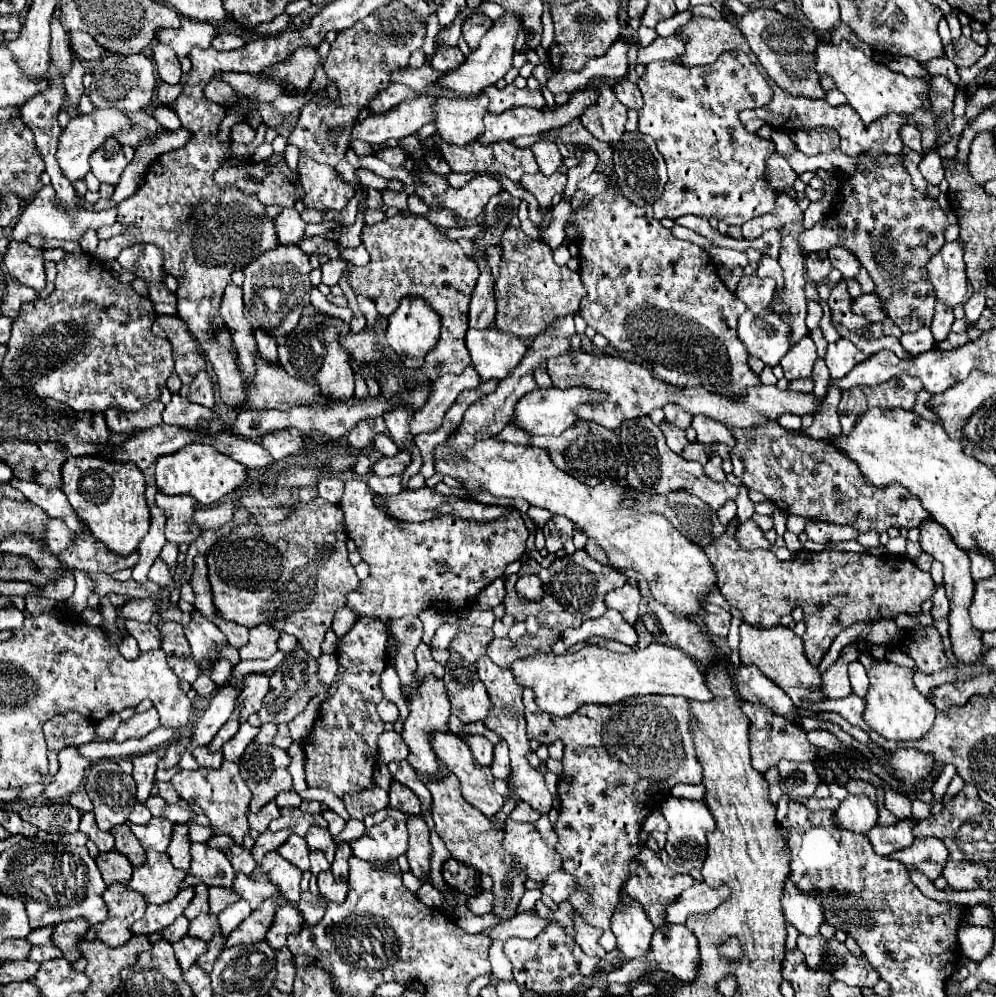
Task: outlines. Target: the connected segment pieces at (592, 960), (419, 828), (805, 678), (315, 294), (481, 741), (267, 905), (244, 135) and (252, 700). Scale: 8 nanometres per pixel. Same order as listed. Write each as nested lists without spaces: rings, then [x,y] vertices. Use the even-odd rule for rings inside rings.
[[[578,946],[574,948],[574,956],[576,956],[576,962],[580,966],[580,974],[584,974],[584,976],[590,976],[594,972],[596,964],[600,962],[598,956],[586,956]]]
[[[406,816],[406,824],[408,824],[408,850],[406,850],[406,858],[410,864],[410,870],[414,872],[414,876],[426,876],[428,880],[428,872],[430,872],[430,828],[424,822],[422,816]]]
[[[750,624],[740,626],[740,660],[742,664],[754,664],[766,678],[770,678],[776,686],[780,686],[788,696],[796,698],[808,698],[812,702],[822,700],[820,690],[814,690],[820,686],[820,674],[818,670],[808,662],[802,638],[798,638],[792,628],[788,626],[770,626],[770,628],[756,628]],[[800,670],[808,670],[808,674],[800,674]]]
[[[316,286],[312,288],[312,306],[314,306],[316,310],[326,312],[326,314],[332,314],[332,316],[334,316],[334,310],[336,310],[336,306],[330,304],[328,298],[326,298],[324,294],[320,294],[320,290],[318,290]]]
[[[482,734],[470,736],[470,738],[466,738],[466,744],[470,746],[476,762],[486,764],[486,766],[492,764],[492,748],[494,748],[494,746],[492,746],[492,742],[490,742],[486,736],[482,736]]]
[[[276,896],[272,900],[264,900],[264,904],[260,904],[260,908],[248,916],[248,920],[244,920],[234,932],[228,934],[226,946],[230,948],[234,944],[256,944],[258,940],[266,940],[266,932],[272,926],[272,916],[276,914],[276,908]]]
[[[240,122],[240,124],[236,124],[236,126],[232,128],[232,140],[234,140],[234,142],[248,144],[248,142],[254,140],[254,136],[256,136],[256,130],[250,128],[250,126],[244,124],[244,122]]]
[[[250,672],[244,676],[244,688],[240,692],[240,720],[246,722],[250,714],[260,710],[262,698],[268,692],[268,672]]]

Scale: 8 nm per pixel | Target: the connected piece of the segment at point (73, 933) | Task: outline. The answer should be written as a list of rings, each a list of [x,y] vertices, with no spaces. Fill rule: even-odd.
[[[68,920],[64,924],[56,924],[54,934],[52,934],[52,942],[62,948],[66,960],[76,962],[80,958],[78,944],[82,942],[88,928],[90,928],[88,920]]]

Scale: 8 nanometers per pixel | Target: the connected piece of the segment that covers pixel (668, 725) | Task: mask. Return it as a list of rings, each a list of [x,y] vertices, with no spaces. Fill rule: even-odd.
[[[524,688],[524,706],[528,738],[536,738],[547,745],[556,740],[564,742],[564,772],[558,780],[560,816],[554,824],[554,832],[558,834],[556,852],[562,856],[562,870],[576,878],[570,904],[588,924],[608,930],[610,918],[620,902],[620,888],[630,876],[628,862],[645,846],[638,838],[644,820],[654,812],[658,802],[672,790],[672,786],[702,782],[700,760],[696,760],[690,730],[690,702],[682,696],[632,696],[632,700],[620,700],[620,704],[584,704],[584,708],[578,708],[572,716],[562,718],[540,710],[536,696]],[[620,748],[628,750],[632,764],[628,764],[628,758],[622,760],[616,754]]]

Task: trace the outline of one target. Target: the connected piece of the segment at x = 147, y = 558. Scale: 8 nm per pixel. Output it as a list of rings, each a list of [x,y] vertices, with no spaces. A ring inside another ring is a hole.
[[[156,504],[150,506],[150,514],[152,514],[152,524],[150,524],[150,530],[148,534],[142,538],[140,542],[140,548],[138,548],[138,554],[140,554],[140,560],[138,564],[132,568],[132,578],[136,582],[146,582],[146,574],[150,570],[150,566],[154,564],[154,560],[158,558],[162,546],[166,544],[166,538],[164,538],[164,524],[166,524],[166,516],[164,512],[160,512],[160,508],[156,508]]]

